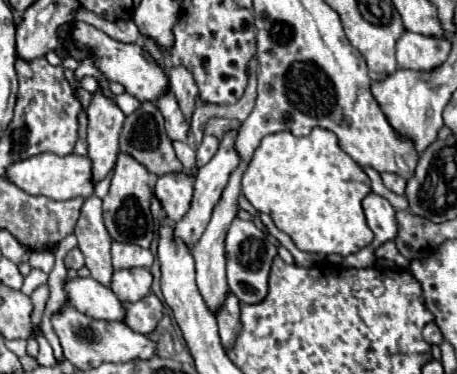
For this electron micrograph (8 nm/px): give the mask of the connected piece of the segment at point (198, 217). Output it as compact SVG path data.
M229 130L225 134L225 138L219 144L217 154L211 158L209 164L205 164L203 168L199 168L197 178L195 178L195 194L193 194L193 202L191 202L191 210L185 214L185 218L181 222L175 224L175 236L185 240L185 244L191 248L203 234L205 226L211 220L211 212L217 206L217 200L221 200L221 192L225 190L225 184L229 184L229 176L233 174L233 170L237 170L237 164L241 164L241 156L235 148L235 140L237 140L237 130Z

